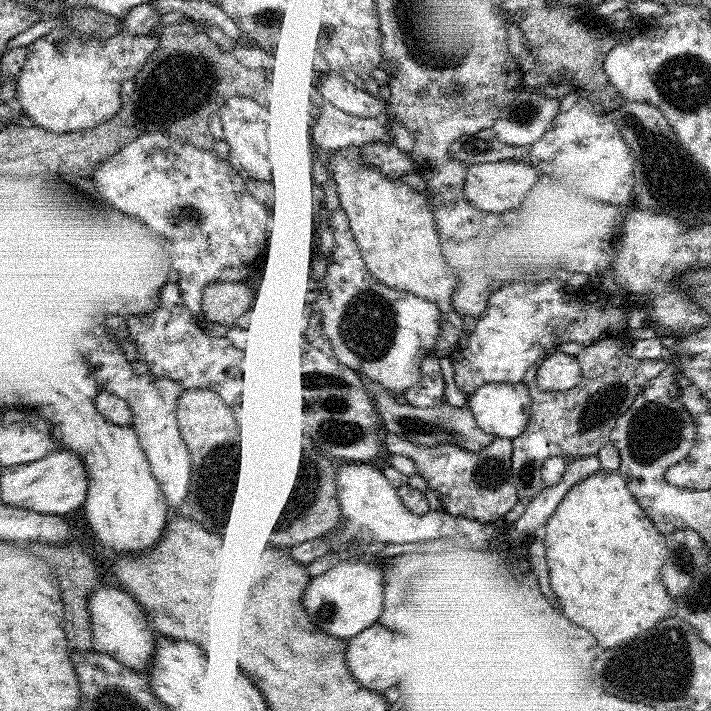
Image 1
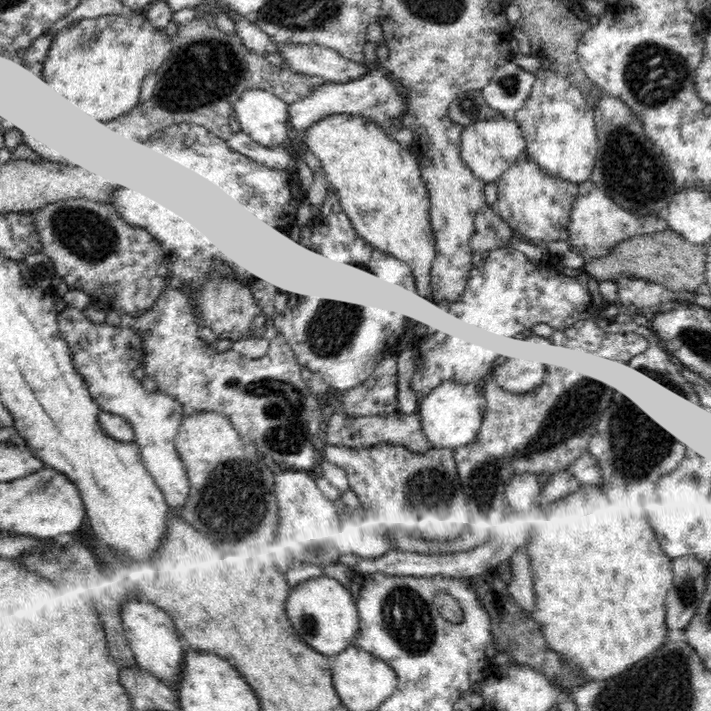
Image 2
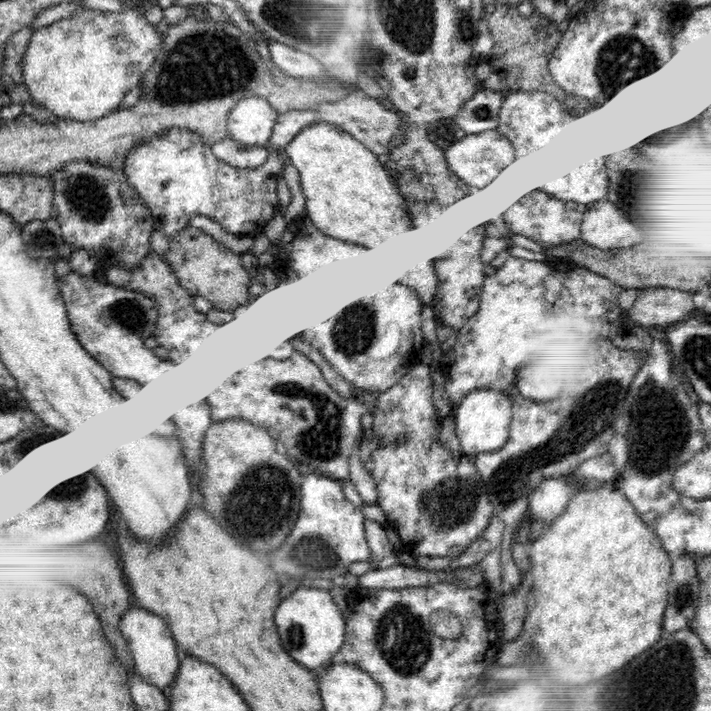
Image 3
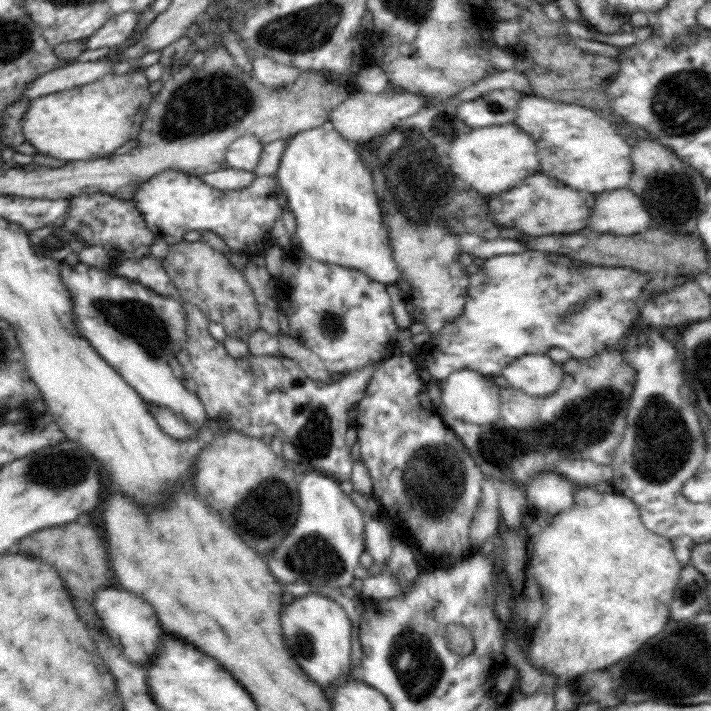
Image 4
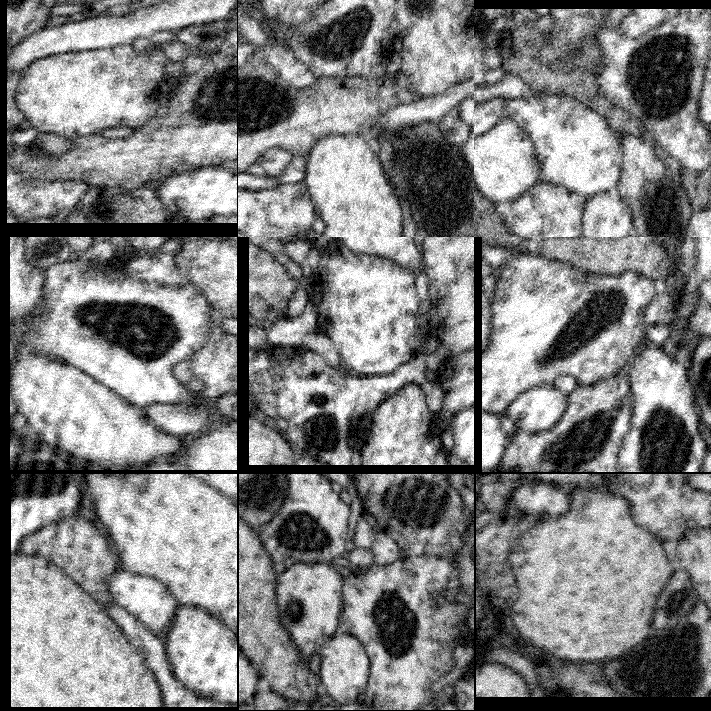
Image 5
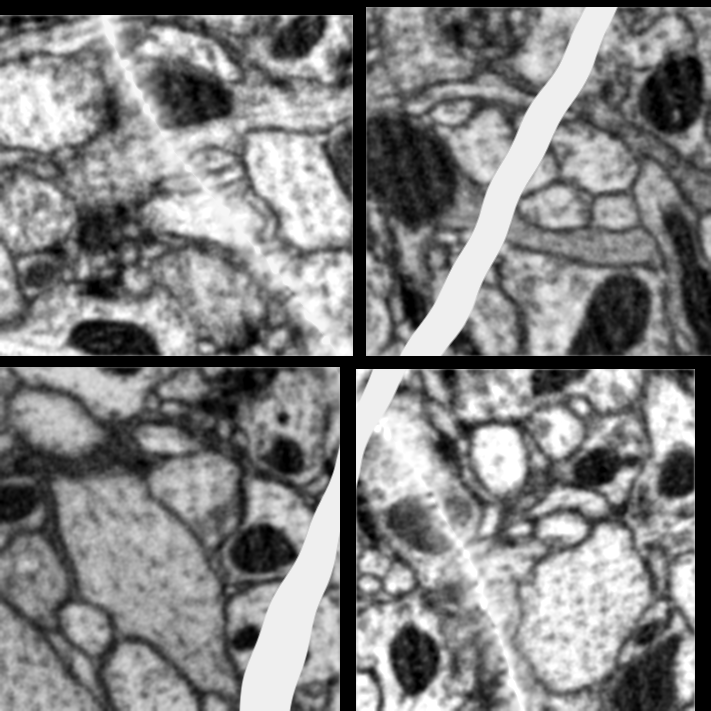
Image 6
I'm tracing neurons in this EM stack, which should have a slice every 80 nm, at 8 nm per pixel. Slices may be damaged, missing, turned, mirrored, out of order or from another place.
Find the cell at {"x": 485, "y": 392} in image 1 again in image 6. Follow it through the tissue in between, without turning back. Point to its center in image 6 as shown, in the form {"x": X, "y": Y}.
{"x": 499, "y": 455}

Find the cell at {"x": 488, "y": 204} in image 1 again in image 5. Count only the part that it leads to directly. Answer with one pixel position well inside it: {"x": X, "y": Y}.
{"x": 501, "y": 166}

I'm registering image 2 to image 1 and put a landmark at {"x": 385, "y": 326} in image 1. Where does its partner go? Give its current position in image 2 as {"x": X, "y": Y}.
{"x": 352, "y": 322}

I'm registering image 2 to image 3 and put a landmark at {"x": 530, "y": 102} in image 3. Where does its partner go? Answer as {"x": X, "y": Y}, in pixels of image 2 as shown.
{"x": 554, "y": 87}

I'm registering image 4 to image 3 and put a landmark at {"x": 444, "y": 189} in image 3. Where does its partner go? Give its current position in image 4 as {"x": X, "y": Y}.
{"x": 439, "y": 195}

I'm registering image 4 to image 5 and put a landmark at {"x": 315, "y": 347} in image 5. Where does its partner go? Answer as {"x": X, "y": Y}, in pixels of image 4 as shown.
{"x": 292, "y": 358}

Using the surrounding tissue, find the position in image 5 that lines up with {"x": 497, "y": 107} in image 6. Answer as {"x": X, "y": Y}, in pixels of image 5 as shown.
{"x": 513, "y": 111}

